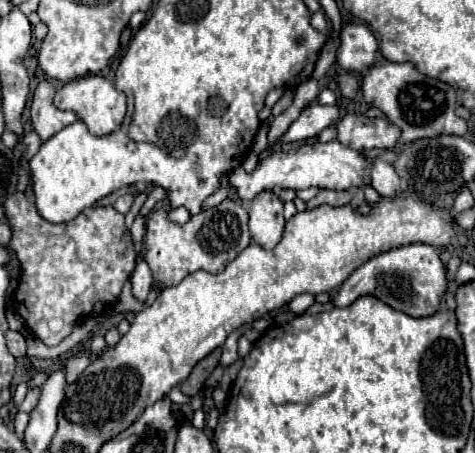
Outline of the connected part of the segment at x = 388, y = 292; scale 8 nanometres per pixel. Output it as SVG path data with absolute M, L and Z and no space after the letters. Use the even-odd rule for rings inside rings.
M411 243L405 247L385 251L363 263L359 269L355 269L347 277L347 281L339 287L333 305L347 307L359 295L375 295L383 303L411 317L427 317L433 315L437 309L441 309L441 295L445 293L445 289L447 289L447 271L439 259L439 251L425 243Z

